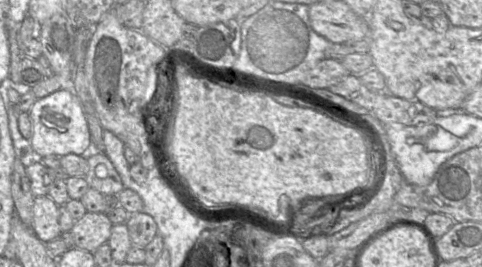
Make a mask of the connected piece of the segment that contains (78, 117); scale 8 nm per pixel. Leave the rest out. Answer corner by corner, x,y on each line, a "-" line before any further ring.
70,87
38,98
28,112
32,121
31,146
38,157
66,155
69,153
88,155
92,149
92,140
82,103

